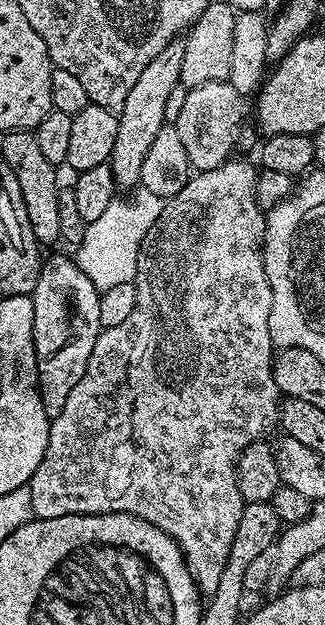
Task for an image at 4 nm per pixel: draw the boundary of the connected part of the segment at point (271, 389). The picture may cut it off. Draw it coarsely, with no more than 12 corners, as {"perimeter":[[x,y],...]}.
{"perimeter":[[259,169],[191,175],[50,422],[39,520],[210,594],[278,424]]}

